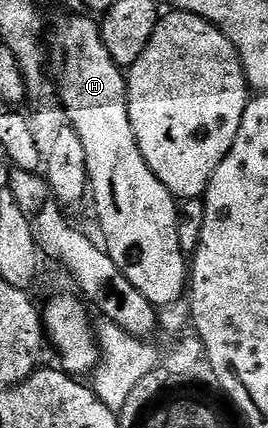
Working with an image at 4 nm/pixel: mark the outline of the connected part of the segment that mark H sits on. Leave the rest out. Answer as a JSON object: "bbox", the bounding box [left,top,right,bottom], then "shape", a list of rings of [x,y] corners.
{"bbox":[51,17,190,307],"shape":[[[64,17],[52,33],[51,52],[57,53],[54,82],[59,90],[61,105],[67,110],[71,128],[86,147],[86,163],[90,182],[91,200],[96,200],[96,213],[100,216],[100,229],[104,232],[102,244],[110,259],[118,263],[118,271],[150,299],[157,307],[171,307],[185,296],[190,281],[190,265],[178,239],[180,211],[177,198],[157,179],[146,163],[136,142],[128,114],[128,82],[120,66],[110,59],[106,43],[102,43],[99,24],[88,17]]]}

